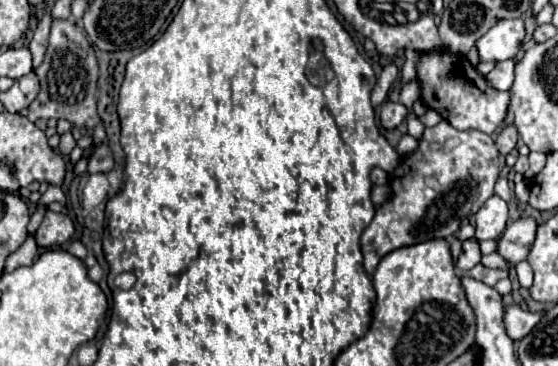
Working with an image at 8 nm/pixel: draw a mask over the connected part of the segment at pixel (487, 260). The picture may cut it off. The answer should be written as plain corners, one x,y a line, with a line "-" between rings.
493,252
493,254
489,254
489,256
483,256
481,264
483,264
485,268
507,268
507,266
509,266
497,252

